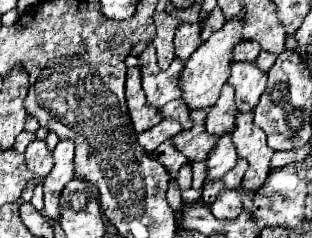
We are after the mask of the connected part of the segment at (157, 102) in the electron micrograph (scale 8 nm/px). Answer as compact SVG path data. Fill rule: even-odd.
M150 44L142 54L140 60L140 74L142 74L142 90L146 94L148 106L160 110L170 100L176 100L176 80L178 80L178 60L174 58L168 70L160 70L156 64L154 46Z

